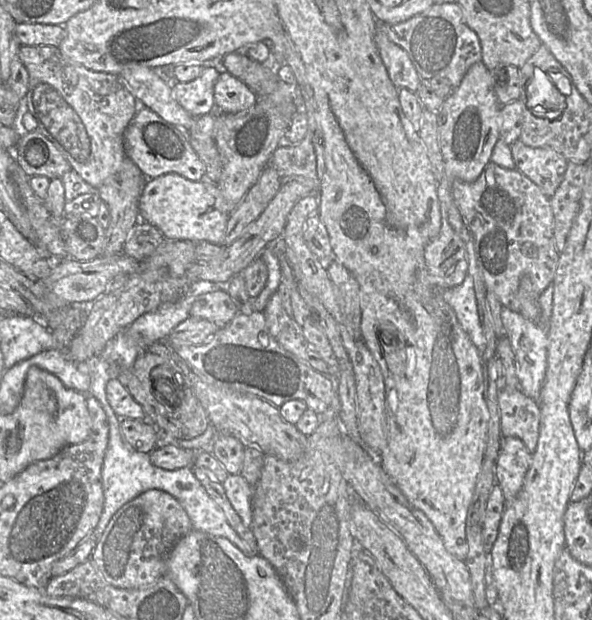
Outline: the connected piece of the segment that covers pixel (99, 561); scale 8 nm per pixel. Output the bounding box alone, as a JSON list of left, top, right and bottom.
[90,490,191,587]

